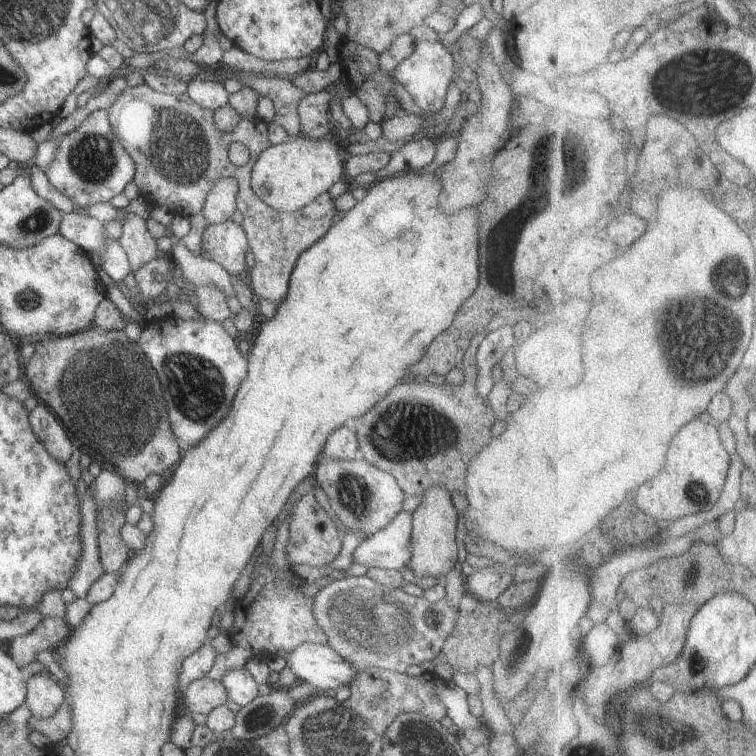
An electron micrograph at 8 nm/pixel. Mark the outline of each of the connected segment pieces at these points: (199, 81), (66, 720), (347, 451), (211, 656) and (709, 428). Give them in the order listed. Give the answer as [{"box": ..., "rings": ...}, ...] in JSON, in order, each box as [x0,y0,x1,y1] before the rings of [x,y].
[{"box":[187,75,230,111],"rings":[[[201,75],[188,81],[187,93],[198,106],[212,111],[229,104],[230,92],[227,87],[219,82],[206,80]]]},{"box":[29,702,72,746],"rings":[[[64,702],[53,717],[47,719],[30,718],[29,730],[43,734],[53,746],[58,746],[61,740],[67,738],[72,728],[72,711],[69,704]]]},{"box":[323,425,360,461],"rings":[[[344,425],[330,433],[324,445],[323,458],[352,461],[359,459],[360,450],[353,425]]]},{"box":[179,642,218,690],"rings":[[[208,642],[190,656],[187,656],[184,659],[179,676],[180,690],[184,690],[196,679],[206,678],[209,675],[210,669],[214,666],[214,660],[217,659],[218,655],[218,651]]]},{"box":[638,420,733,525],"rings":[[[694,420],[674,438],[664,472],[640,488],[638,504],[646,514],[667,525],[688,515],[710,512],[721,501],[732,464],[733,456],[724,446],[720,430],[704,420]]]}]

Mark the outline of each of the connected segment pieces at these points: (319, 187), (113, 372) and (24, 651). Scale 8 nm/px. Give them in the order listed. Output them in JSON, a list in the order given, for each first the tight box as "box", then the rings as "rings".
[{"box":[251,133,343,213],"rings":[[[300,133],[285,143],[270,145],[262,151],[262,154],[259,154],[251,172],[251,187],[258,198],[268,207],[285,213],[293,213],[310,204],[320,194],[328,193],[330,187],[341,180],[343,169],[340,154],[338,154],[338,146],[333,136],[326,139],[314,139]]]},{"box":[23,326,181,488],"rings":[[[90,326],[88,329],[78,331],[72,334],[64,336],[54,337],[53,340],[44,339],[41,342],[35,343],[34,354],[29,360],[23,363],[23,379],[33,394],[38,394],[38,398],[48,404],[50,410],[54,410],[55,416],[61,420],[62,426],[68,430],[68,434],[72,444],[76,448],[84,448],[89,450],[92,454],[96,455],[96,460],[105,467],[110,467],[116,472],[120,473],[127,484],[134,483],[138,487],[142,488],[144,480],[150,476],[150,474],[160,474],[163,479],[166,479],[169,472],[171,472],[176,464],[181,459],[181,449],[178,446],[177,438],[174,436],[173,429],[169,421],[168,409],[166,408],[166,402],[164,402],[164,396],[162,396],[162,387],[154,368],[150,366],[150,362],[146,360],[143,350],[137,341],[130,340],[123,330],[104,330],[103,328]]]},{"box":[10,617,71,668],"rings":[[[44,617],[34,630],[12,639],[10,654],[21,668],[36,660],[37,654],[54,651],[69,637],[71,629],[63,618]]]}]

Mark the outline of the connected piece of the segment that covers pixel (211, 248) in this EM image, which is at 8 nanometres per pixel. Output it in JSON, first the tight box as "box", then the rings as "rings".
{"box":[201,221,250,279],"rings":[[[234,221],[208,225],[201,236],[207,258],[218,262],[232,278],[248,279],[246,253],[250,250],[242,227]]]}

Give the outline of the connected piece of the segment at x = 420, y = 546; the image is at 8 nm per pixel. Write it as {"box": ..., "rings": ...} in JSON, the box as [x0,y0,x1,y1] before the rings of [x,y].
{"box":[408,485,459,578],"rings":[[[434,485],[423,494],[422,501],[412,513],[411,557],[408,568],[419,578],[445,576],[452,568],[458,567],[456,547],[456,525],[459,514],[452,503],[451,494],[442,486]]]}

